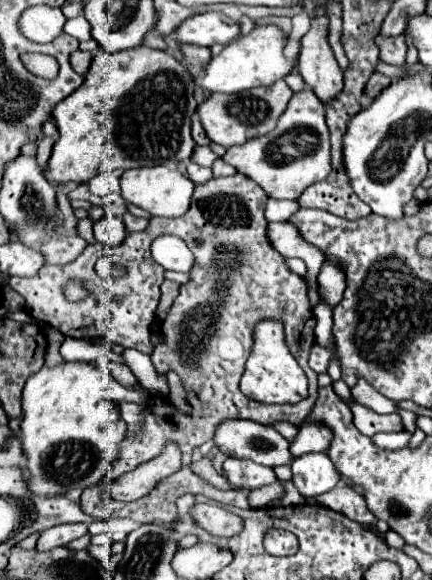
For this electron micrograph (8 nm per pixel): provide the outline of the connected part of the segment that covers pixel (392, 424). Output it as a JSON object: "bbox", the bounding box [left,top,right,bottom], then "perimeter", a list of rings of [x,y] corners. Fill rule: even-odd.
{"bbox":[349,401,403,437],"perimeter":[[[355,401],[349,403],[351,407],[351,413],[353,413],[353,423],[355,427],[371,437],[375,433],[381,433],[381,431],[401,431],[403,429],[403,423],[401,423],[401,417],[397,413],[389,413],[389,415],[379,415]]]}

